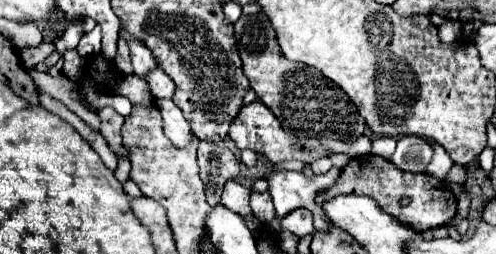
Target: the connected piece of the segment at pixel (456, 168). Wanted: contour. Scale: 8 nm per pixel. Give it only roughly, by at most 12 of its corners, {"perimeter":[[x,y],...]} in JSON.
{"perimeter":[[453,164],[447,172],[447,182],[465,184],[467,172],[463,166]]}

